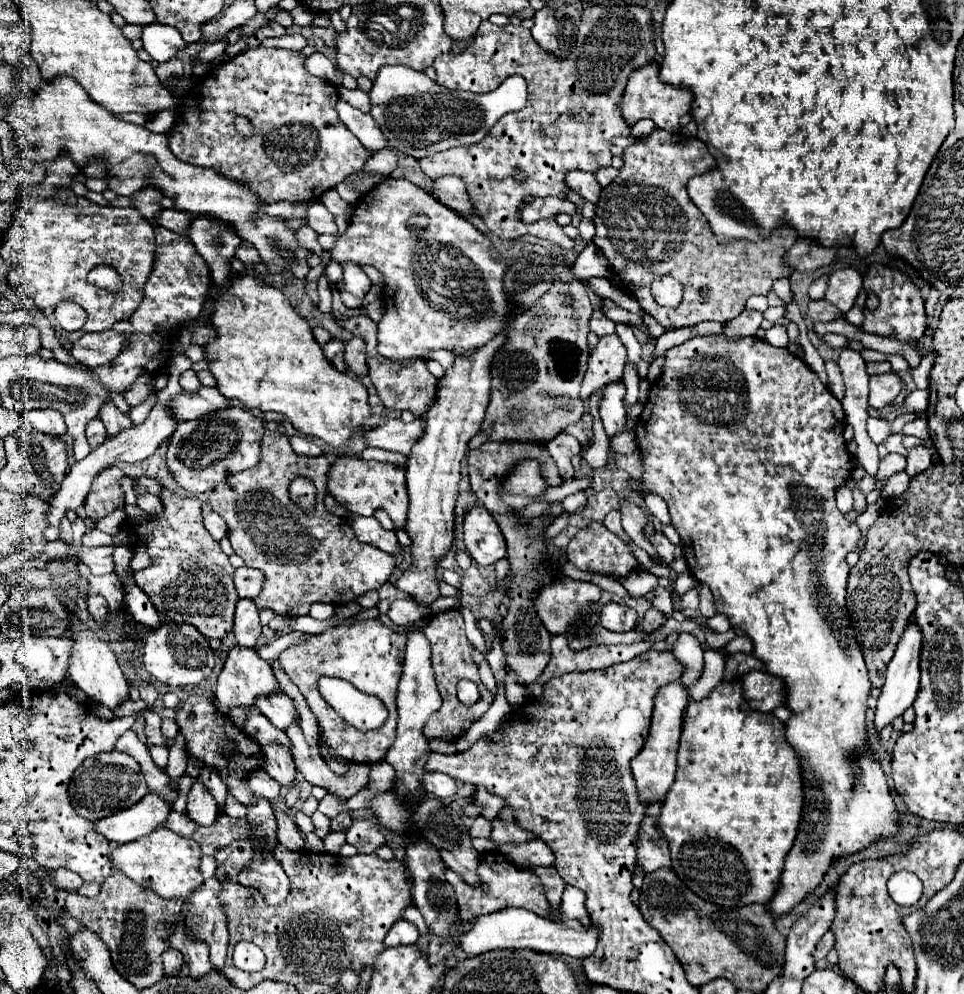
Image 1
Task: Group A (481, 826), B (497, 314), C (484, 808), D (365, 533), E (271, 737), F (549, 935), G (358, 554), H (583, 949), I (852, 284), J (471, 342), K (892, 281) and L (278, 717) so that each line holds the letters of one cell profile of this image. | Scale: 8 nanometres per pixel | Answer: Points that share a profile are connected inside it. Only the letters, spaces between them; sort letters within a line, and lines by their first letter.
A
B J
C
D
E
F H
G
I
K
L

